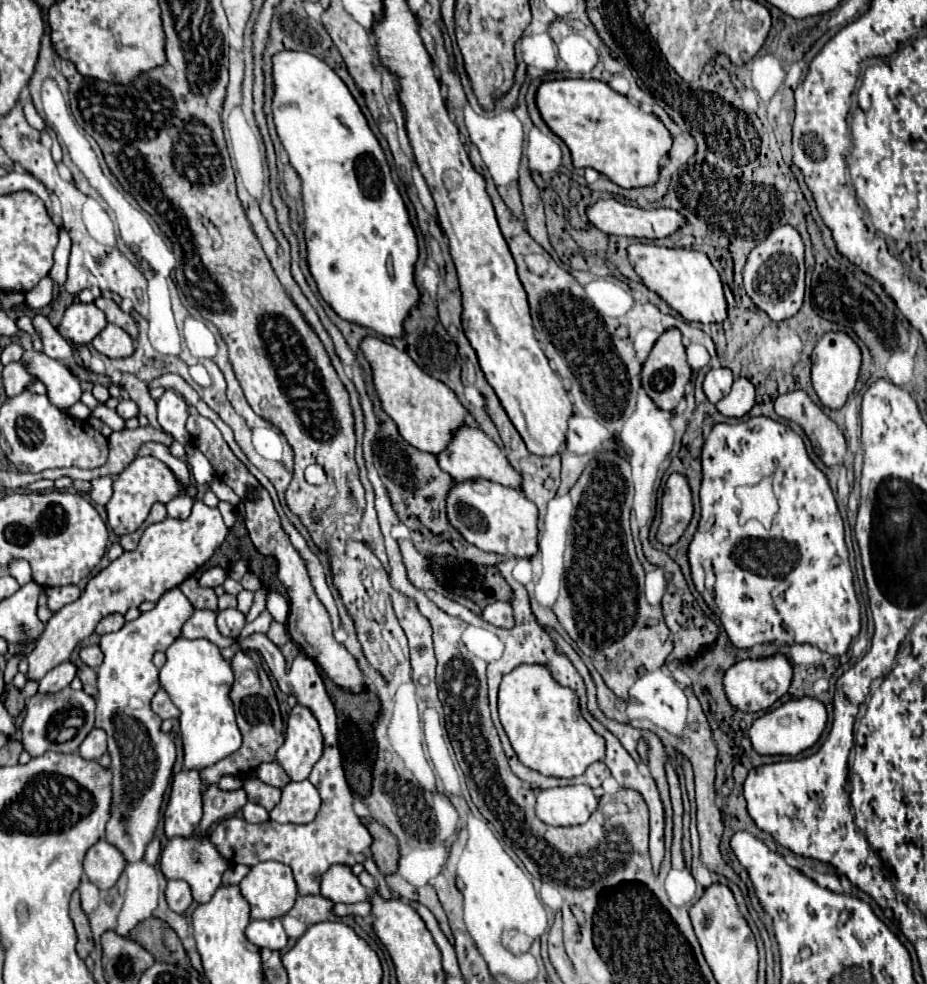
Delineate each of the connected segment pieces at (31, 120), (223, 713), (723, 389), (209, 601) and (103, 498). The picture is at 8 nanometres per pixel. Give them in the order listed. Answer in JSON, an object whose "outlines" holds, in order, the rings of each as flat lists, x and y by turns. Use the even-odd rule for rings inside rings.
{"outlines":[[[29,96,24,106,24,114,28,123,35,129,43,132,45,128,45,121,38,115,31,97]],[[178,637,166,651,166,663,160,669,160,687,170,695,172,703,180,709,180,733,182,733,182,741,184,741,184,767,186,769,204,769,208,765,214,765,216,761,232,755,236,749,240,749,242,745,242,735,236,727,236,715,234,715,234,707,232,701,228,697,234,675,230,669,230,661,222,659,220,649,206,641,206,639,184,639]],[[718,367,718,369,710,369,704,377,704,393,708,397,710,403,718,403,724,395,730,393,732,387,732,371]],[[194,577,186,579,186,581,180,585,180,589,182,589,182,593,190,599,190,603,192,603,196,609,210,609,210,611,214,611,214,613,218,611,214,589,210,589,210,587,200,587]],[[92,486,92,490,88,495,94,503,106,505,108,499,112,496,112,493,112,486]]]}

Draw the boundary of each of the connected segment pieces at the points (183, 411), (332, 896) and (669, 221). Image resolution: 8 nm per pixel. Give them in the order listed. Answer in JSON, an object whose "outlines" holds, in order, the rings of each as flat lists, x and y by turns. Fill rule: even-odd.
{"outlines":[[[166,389,164,395,156,401,158,405,158,423,160,427,170,433,178,443,186,445,190,441,186,431,186,419,188,419,188,405,182,395,176,391]],[[332,865,320,879,320,895,332,903,358,903,368,895,348,865]],[[598,199,594,205,586,209,588,221,598,227,606,235,622,235,622,237,636,237,636,239,662,239,672,235,676,229,684,225,684,217,674,209,640,209,632,207,614,199]]]}

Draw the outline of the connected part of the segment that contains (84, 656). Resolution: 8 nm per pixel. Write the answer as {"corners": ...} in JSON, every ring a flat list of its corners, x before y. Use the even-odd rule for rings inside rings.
{"corners":[[88,645,88,647,82,647,80,649,80,659,86,663,86,665,90,665,92,669,96,669,98,665,100,665,100,661,102,661,102,651,100,651,100,647,98,645]]}

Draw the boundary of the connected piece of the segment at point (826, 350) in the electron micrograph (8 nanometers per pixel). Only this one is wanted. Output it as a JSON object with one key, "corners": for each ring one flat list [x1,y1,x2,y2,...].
{"corners":[[826,333,812,351,812,387,826,409,840,409,854,391,860,371,860,349,846,333]]}

